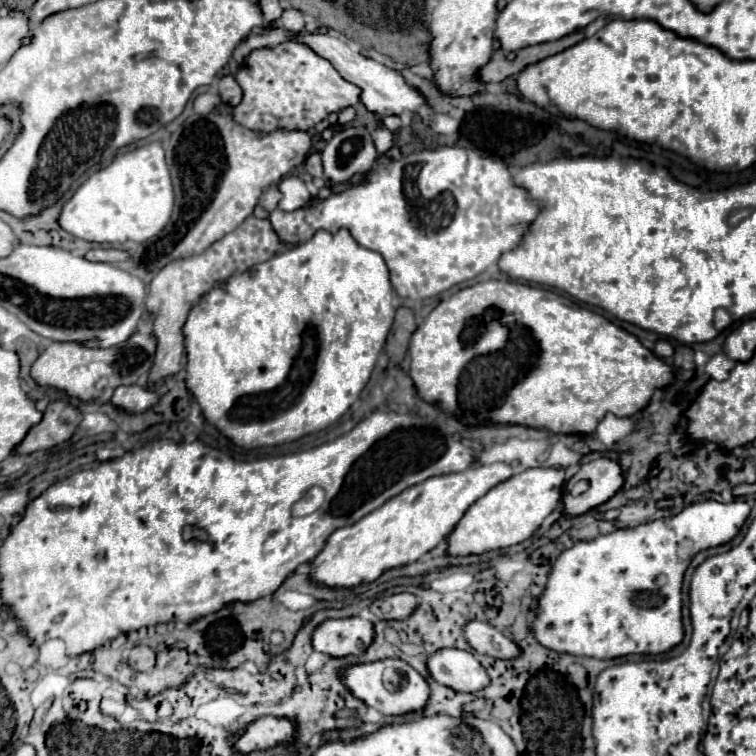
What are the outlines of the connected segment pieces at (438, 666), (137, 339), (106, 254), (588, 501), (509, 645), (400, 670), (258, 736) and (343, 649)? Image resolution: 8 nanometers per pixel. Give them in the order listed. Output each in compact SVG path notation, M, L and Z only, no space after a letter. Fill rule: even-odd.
M440 649L428 661L430 675L454 691L476 693L490 685L490 677L478 659L462 649Z
M134 333L122 345L108 349L88 349L72 341L52 341L30 369L30 377L40 387L54 387L70 397L76 397L84 403L98 399L106 389L116 389L118 385L140 385L142 375L148 375L156 341L152 333Z
M92 249L84 255L88 261L96 261L96 263L118 263L118 261L126 261L126 253L120 249Z
M598 457L594 461L586 461L586 463L582 463L580 471L572 479L566 481L564 495L562 495L562 505L564 505L562 513L568 517L588 513L590 509L608 501L622 487L622 483L624 483L624 475L616 461L612 461L608 457ZM578 481L588 481L590 487L580 497L574 497L574 495L570 495L570 489Z
M470 621L464 629L464 635L466 641L482 655L494 659L516 659L520 655L520 647L490 623Z
M384 659L384 661L376 661L376 663L354 665L354 667L348 667L342 677L344 677L346 687L352 691L352 695L362 699L368 707L378 709L382 715L404 715L404 713L412 713L412 711L422 711L430 697L430 687L428 687L426 679L402 659ZM388 669L394 669L394 675L398 675L396 677L400 681L398 689L388 687L388 681L386 681Z
M266 715L248 723L234 739L234 751L248 755L252 751L264 751L280 743L294 743L296 723L288 717Z
M362 617L330 619L316 627L312 645L316 651L330 657L362 655L374 639L374 623Z

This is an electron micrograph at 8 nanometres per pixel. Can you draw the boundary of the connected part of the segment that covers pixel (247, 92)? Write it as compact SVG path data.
M298 41L254 49L236 73L236 81L244 95L232 109L232 117L236 123L256 133L274 133L278 129L312 131L330 113L340 113L344 107L356 107L362 93L354 83L340 79L340 73L330 61L318 57Z

